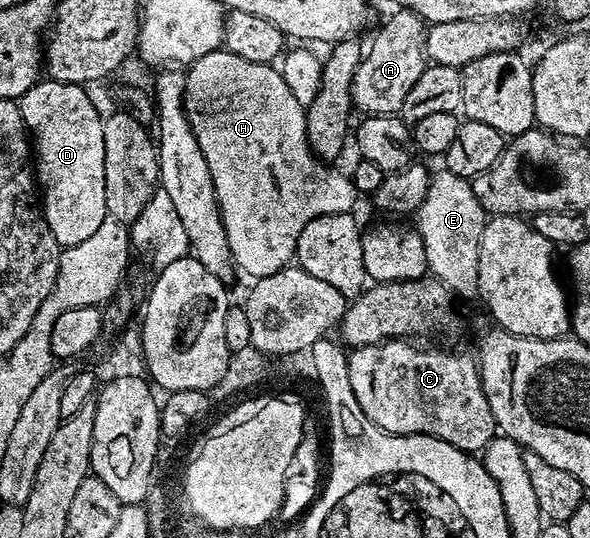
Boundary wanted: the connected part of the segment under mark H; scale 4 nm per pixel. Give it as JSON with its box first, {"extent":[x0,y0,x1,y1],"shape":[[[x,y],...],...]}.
{"extent":[185,49,359,280],"shape":[[[224,49],[207,53],[188,68],[185,111],[199,141],[199,149],[203,149],[203,157],[207,157],[207,169],[211,169],[211,181],[221,206],[221,220],[234,264],[253,275],[254,280],[281,271],[294,262],[299,233],[303,233],[312,219],[320,215],[344,215],[354,210],[353,202],[359,195],[350,176],[345,171],[332,171],[328,162],[313,154],[305,128],[306,108],[295,101],[276,66],[243,61],[243,57]]]}

